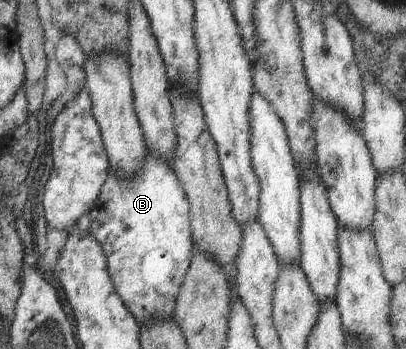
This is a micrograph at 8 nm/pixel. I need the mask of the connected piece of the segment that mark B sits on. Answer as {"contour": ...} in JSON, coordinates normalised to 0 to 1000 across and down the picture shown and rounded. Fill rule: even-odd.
{"contour":[[[362,433],[347,490],[318,533],[298,527],[271,496],[251,536],[244,582],[222,605],[219,625],[227,670],[256,708],[288,840],[305,860],[308,880],[337,911],[337,926],[357,928],[369,917],[421,914],[473,736],[473,691],[461,562],[416,473]]]}

